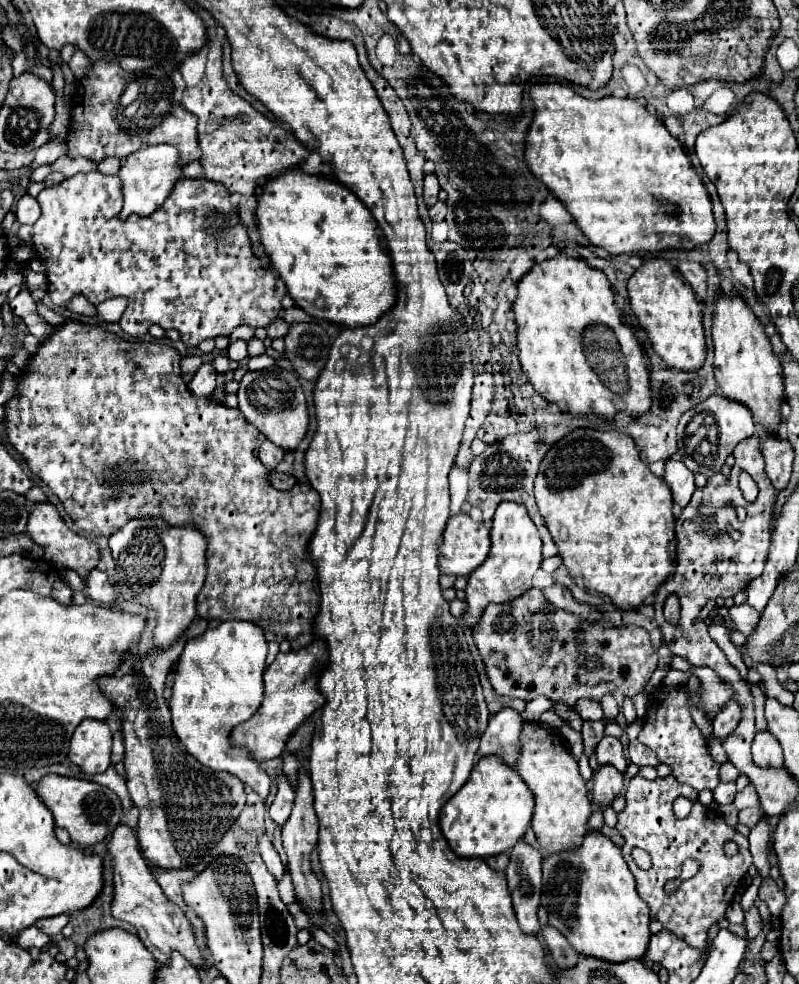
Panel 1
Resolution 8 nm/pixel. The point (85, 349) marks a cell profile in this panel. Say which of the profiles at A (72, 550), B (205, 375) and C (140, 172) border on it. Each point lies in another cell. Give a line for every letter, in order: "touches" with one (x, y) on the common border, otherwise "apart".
A: touches (84, 534)
B: touches (197, 396)
C: apart

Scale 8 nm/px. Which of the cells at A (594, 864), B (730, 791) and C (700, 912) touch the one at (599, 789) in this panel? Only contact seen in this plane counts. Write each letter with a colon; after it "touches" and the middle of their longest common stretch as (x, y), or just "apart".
A: apart
B: apart
C: touches (623, 785)

